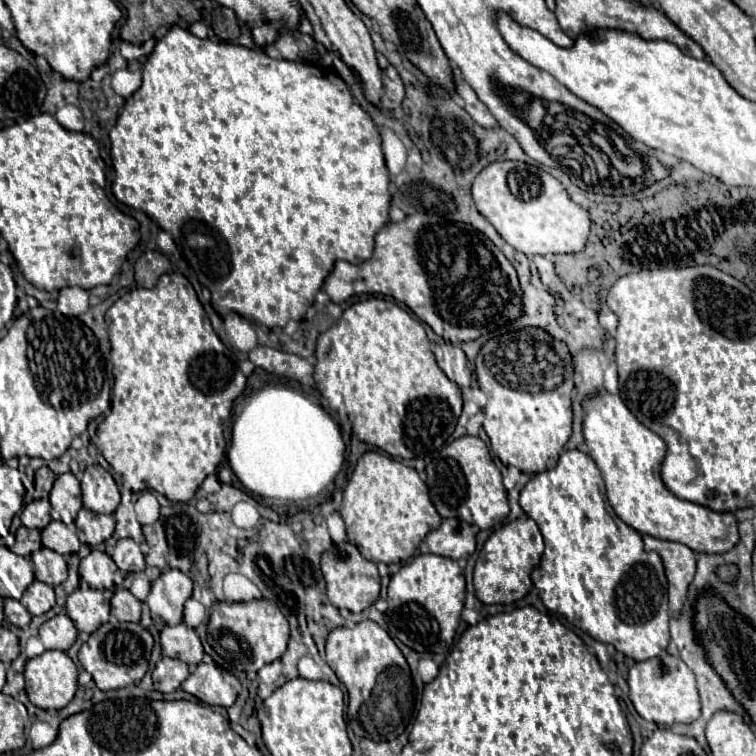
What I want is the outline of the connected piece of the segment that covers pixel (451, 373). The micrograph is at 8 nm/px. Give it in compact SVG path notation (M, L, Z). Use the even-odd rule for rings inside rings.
M451 343L433 345L433 353L437 357L439 367L445 371L445 375L451 381L455 381L461 389L469 387L471 371L467 367L467 357L465 357L461 345L451 345Z

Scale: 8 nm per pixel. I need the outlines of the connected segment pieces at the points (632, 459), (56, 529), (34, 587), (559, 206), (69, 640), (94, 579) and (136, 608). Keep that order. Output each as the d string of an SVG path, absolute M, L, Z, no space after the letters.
M599 391L595 395L589 395L581 401L583 407L583 437L585 443L589 447L589 455L593 457L593 461L597 463L603 481L605 481L605 489L607 489L607 499L613 507L613 511L633 529L637 529L643 535L651 535L657 539L667 539L667 541L677 541L687 545L689 549L697 551L697 553L725 553L729 549L735 547L735 543L739 541L739 533L737 533L737 521L733 513L715 513L703 505L691 503L691 501L683 501L679 497L675 497L661 481L659 469L667 451L667 445L663 443L663 439L659 435L655 435L651 429L643 427L637 417L627 409L627 405L623 403L623 399L617 393L609 393L609 391Z
M51 521L43 531L41 531L41 543L47 549L53 549L61 555L77 553L79 551L79 537L74 523L69 525L63 521Z
M33 581L31 587L21 597L21 603L27 607L31 615L43 615L55 605L55 593L53 587L41 581Z
M517 161L489 163L473 181L473 201L477 211L497 229L497 233L525 255L577 253L589 235L589 215L569 199L565 187L543 169Z
M55 615L39 627L39 639L45 649L67 651L77 639L77 629L67 615Z
M97 549L81 559L79 575L93 587L93 589L115 589L121 585L123 575L112 558L105 552Z
M117 589L111 599L111 615L119 621L139 623L141 619L141 601L135 599L127 589Z

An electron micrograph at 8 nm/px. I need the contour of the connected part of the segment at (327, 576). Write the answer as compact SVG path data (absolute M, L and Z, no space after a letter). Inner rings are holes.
M345 541L333 545L329 551L321 555L321 571L327 585L327 597L337 609L349 609L351 613L361 613L369 605L373 605L379 597L379 573L373 561L367 561L359 549Z

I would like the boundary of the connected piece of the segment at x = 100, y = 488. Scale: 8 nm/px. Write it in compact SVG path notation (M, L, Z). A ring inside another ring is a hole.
M87 465L81 477L83 505L95 513L113 513L119 505L119 489L101 465Z

